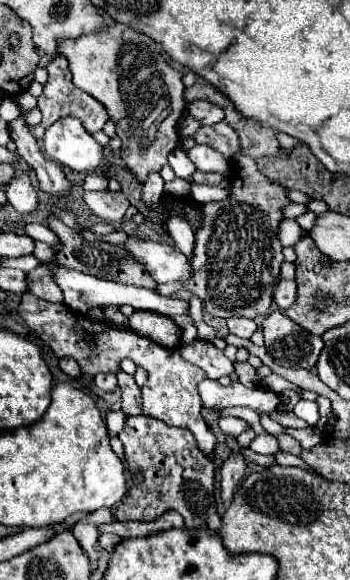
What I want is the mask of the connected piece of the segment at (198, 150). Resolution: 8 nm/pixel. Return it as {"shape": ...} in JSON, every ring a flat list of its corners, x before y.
{"shape":[[195,145,193,149,187,151,187,155,195,163,195,167,203,173,217,171,221,175,229,175,229,161,209,145]]}

